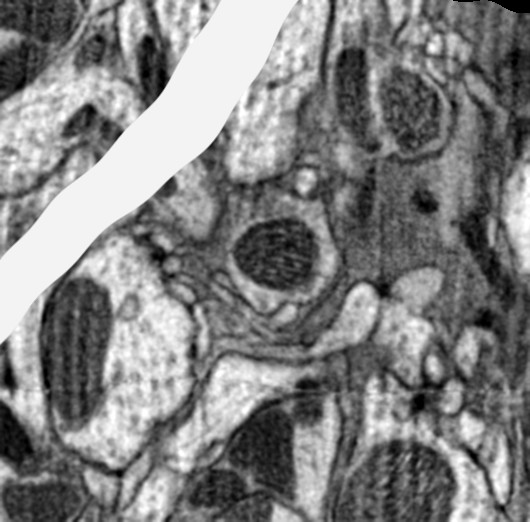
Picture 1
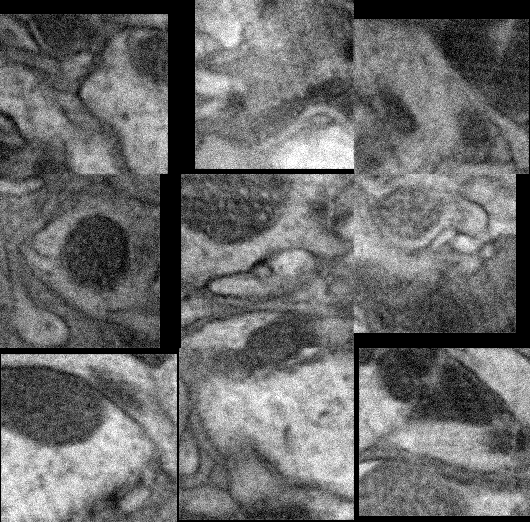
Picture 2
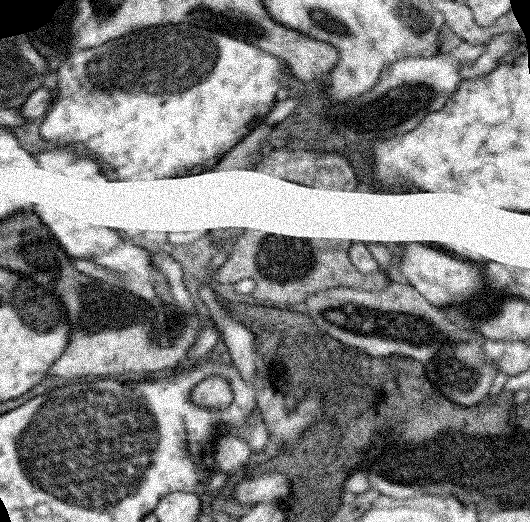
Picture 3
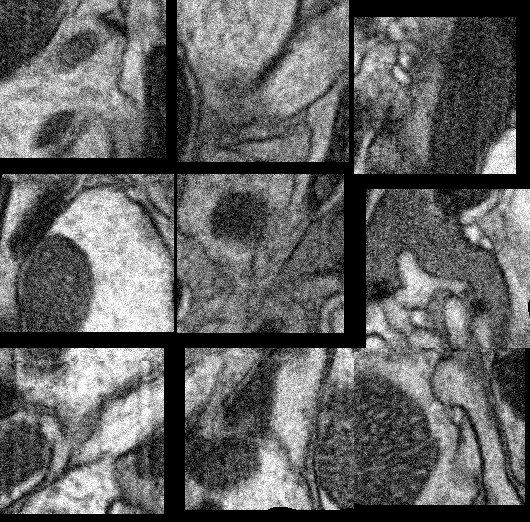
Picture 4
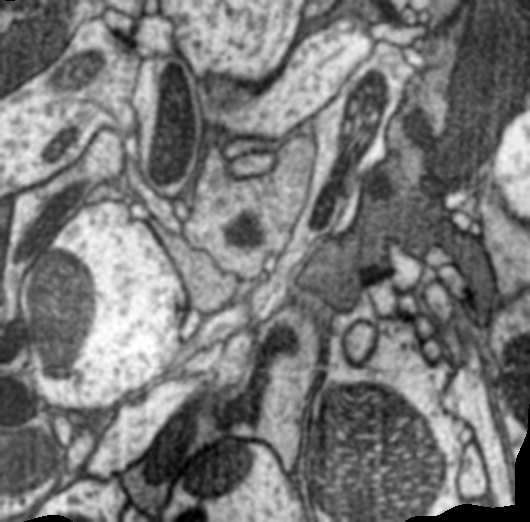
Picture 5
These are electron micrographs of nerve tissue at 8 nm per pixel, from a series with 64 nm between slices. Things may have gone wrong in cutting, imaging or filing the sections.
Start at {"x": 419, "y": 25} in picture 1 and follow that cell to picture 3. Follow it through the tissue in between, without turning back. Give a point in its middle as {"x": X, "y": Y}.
{"x": 510, "y": 358}

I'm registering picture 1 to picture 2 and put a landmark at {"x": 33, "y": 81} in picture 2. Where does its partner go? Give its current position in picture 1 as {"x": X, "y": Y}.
{"x": 112, "y": 518}

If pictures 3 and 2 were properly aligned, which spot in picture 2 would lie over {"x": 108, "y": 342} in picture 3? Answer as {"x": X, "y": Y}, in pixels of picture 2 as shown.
{"x": 460, "y": 430}

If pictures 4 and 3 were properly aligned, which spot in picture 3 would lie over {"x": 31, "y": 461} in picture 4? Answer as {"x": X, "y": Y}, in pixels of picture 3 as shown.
{"x": 7, "y": 89}

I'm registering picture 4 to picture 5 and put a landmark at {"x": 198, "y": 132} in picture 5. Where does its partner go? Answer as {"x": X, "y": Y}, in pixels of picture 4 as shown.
{"x": 193, "y": 120}

